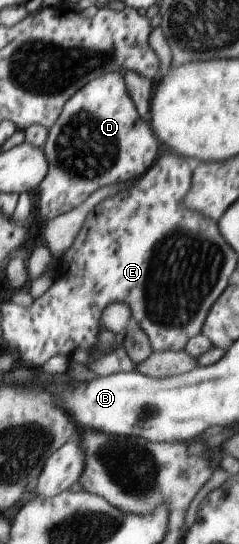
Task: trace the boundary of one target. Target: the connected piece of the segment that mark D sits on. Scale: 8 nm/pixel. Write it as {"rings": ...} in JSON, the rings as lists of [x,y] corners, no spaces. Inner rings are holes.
{"rings":[[[112,71],[102,74],[67,102],[59,121],[49,129],[49,137],[43,150],[51,163],[51,173],[39,186],[39,214],[46,221],[54,220],[57,216],[84,204],[101,188],[134,182],[155,165],[161,143],[150,121],[140,116],[136,103],[128,92],[124,72]]]}

